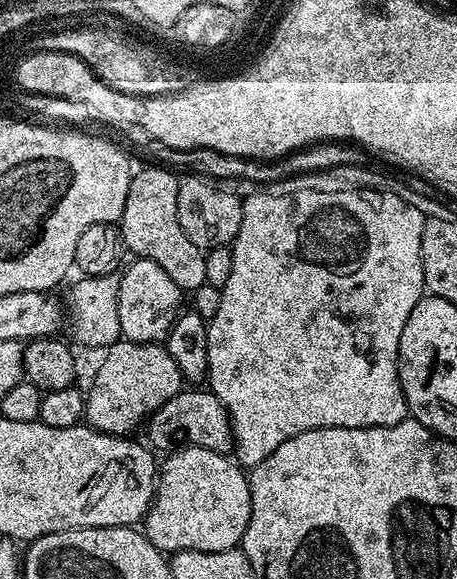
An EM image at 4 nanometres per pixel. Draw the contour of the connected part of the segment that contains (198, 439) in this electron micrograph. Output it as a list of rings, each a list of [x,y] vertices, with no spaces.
[[[185,387],[171,399],[167,399],[163,407],[159,407],[149,416],[148,429],[150,441],[148,444],[154,450],[176,451],[186,449],[188,445],[194,445],[203,447],[207,451],[229,455],[235,449],[229,412],[223,407],[223,403],[219,403],[216,395],[205,387]]]

